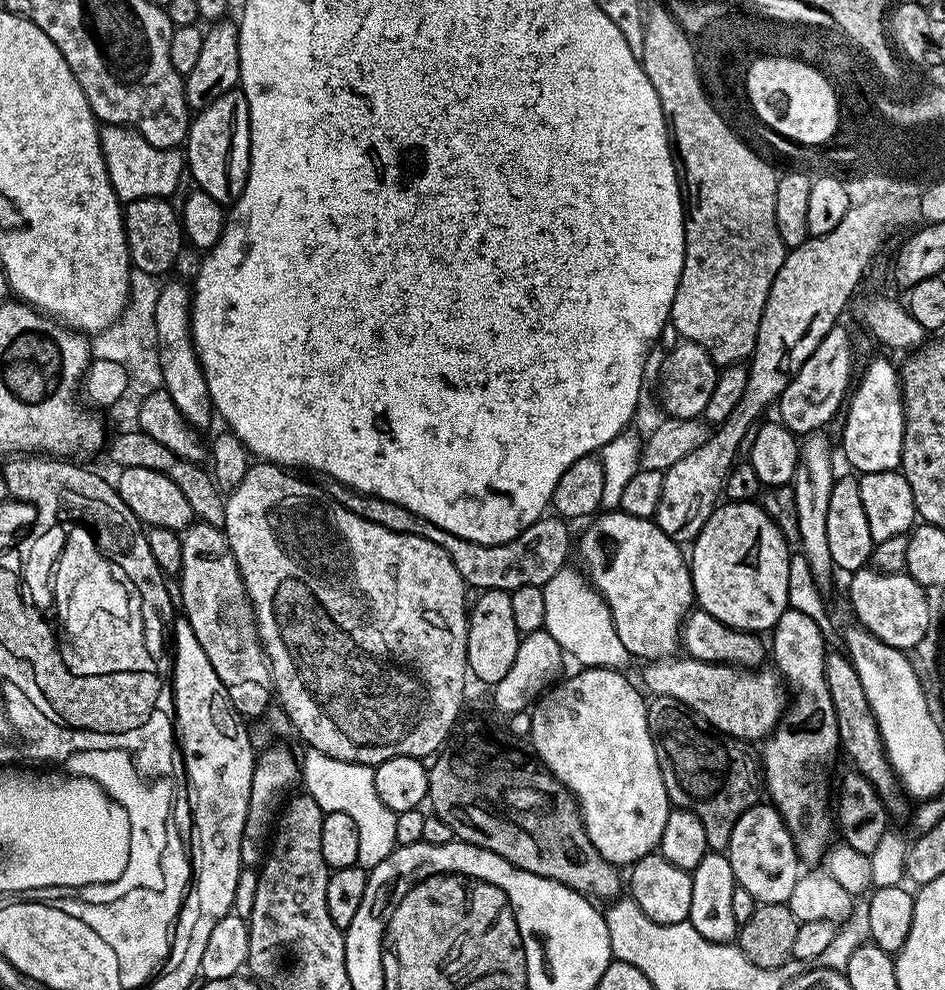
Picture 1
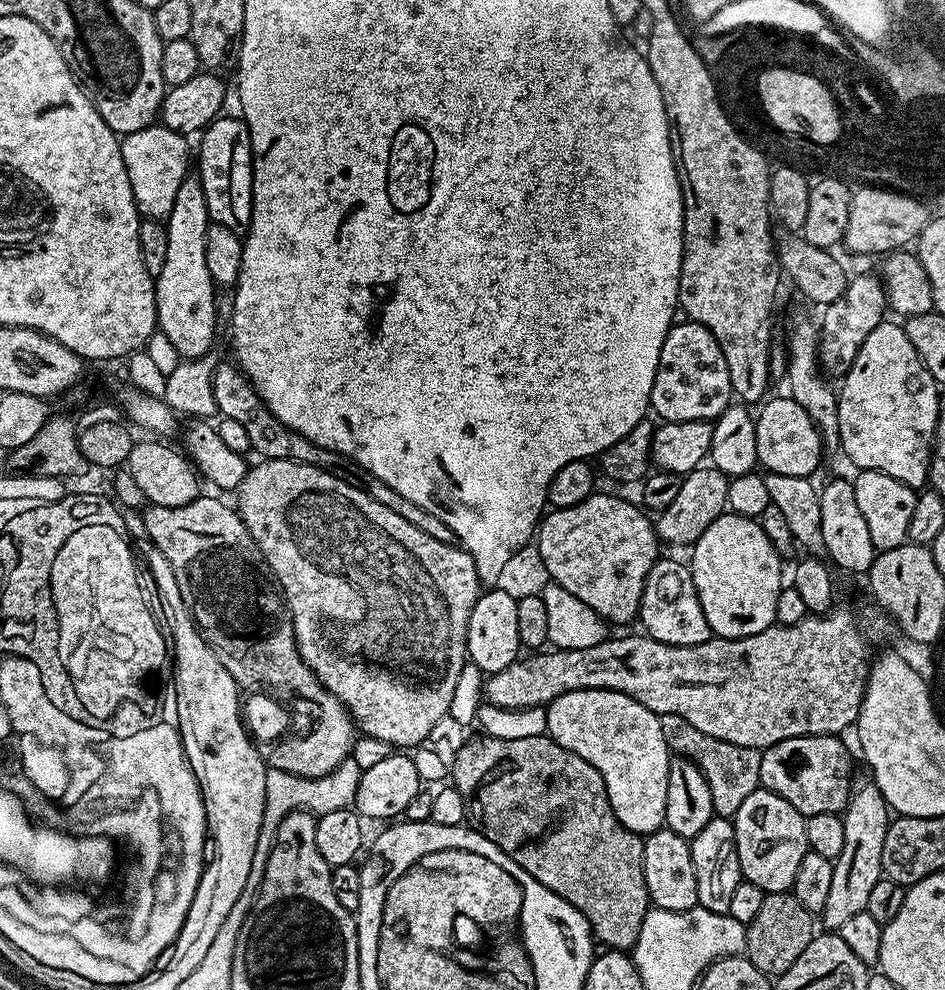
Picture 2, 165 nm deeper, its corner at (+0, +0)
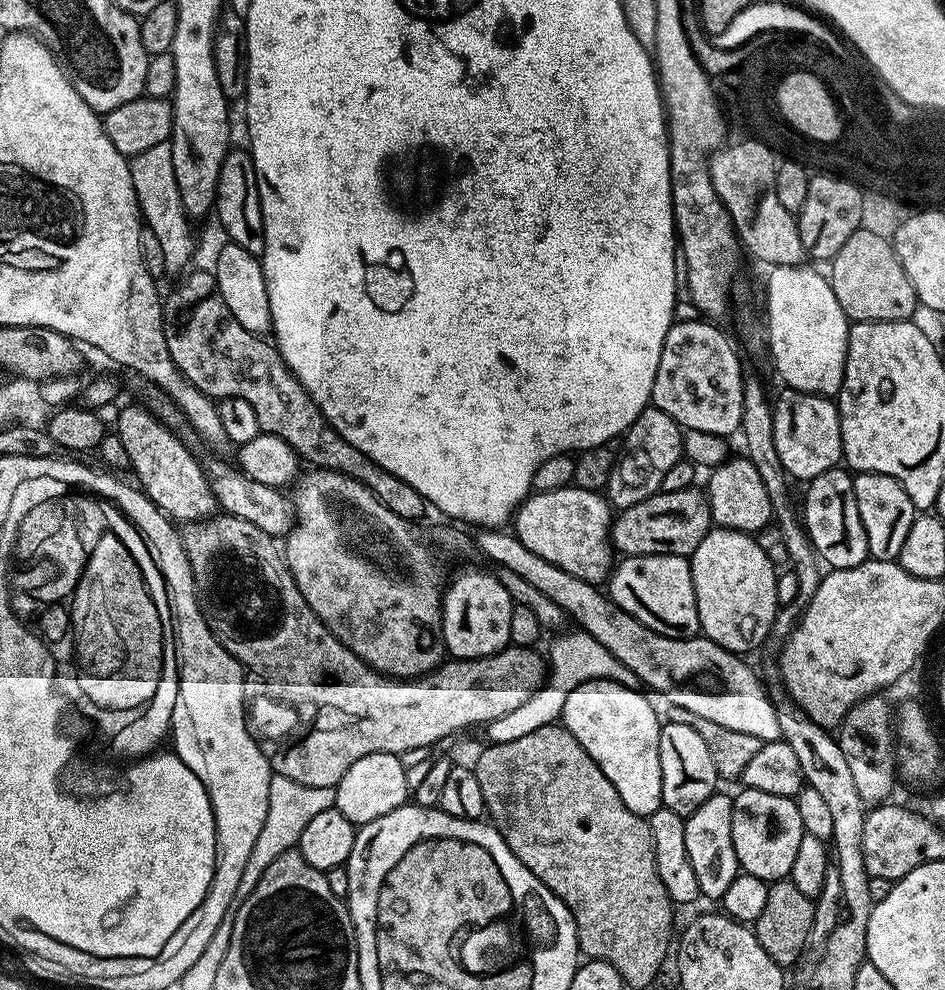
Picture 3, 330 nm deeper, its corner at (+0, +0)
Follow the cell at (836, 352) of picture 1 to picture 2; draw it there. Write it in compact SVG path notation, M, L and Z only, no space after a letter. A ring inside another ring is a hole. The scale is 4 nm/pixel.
M868 272L862 273L861 276L853 275L848 281L842 298L827 305L823 312L824 317L818 320L818 363L829 377L840 378L850 370L870 330L874 330L874 326L885 323L886 297L881 277L871 276Z

